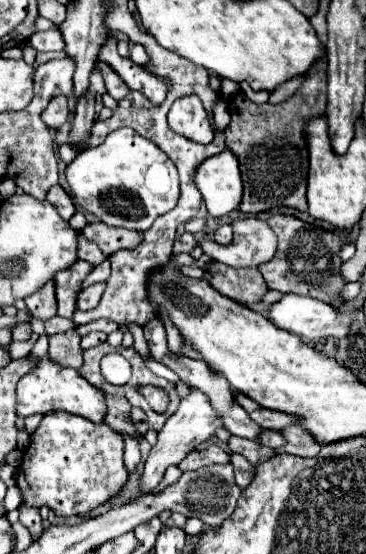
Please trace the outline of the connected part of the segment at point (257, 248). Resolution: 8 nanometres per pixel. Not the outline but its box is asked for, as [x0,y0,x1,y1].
[197,218,277,268]

